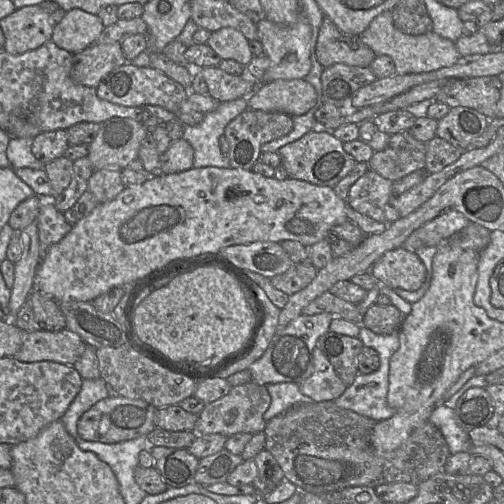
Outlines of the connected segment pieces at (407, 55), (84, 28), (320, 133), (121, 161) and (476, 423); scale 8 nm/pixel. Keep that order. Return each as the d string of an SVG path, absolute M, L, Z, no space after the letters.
M391 11L377 16L361 35L361 40L375 55L389 56L395 66L396 74L418 74L449 67L461 57L455 43L433 31L422 35L404 34L395 28Z
M74 8L54 26L52 41L59 48L76 55L94 44L104 28L97 15Z
M317 127L300 139L282 146L278 154L290 178L331 188L347 176L356 164L354 158L344 150L343 143L333 135L332 131L323 127Z
M113 117L100 123L99 131L89 144L88 158L94 170L120 170L127 168L129 163L138 158L138 151L148 129L132 118Z
M471 387L454 408L457 424L466 432L484 426L494 414L493 400L485 388Z

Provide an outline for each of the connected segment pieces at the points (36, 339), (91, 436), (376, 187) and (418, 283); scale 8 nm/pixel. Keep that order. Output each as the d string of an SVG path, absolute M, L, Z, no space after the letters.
M68 328L33 331L24 334L21 349L13 357L21 362L52 361L73 366L86 346L83 339Z
M108 396L96 402L90 409L83 413L77 423L78 435L86 441L106 444L147 436L156 428L156 411L156 407L141 399Z
M368 170L350 188L348 206L378 222L386 223L384 207L393 195L393 182Z
M403 247L387 251L369 273L378 284L391 289L418 290L426 280L426 267L415 252Z

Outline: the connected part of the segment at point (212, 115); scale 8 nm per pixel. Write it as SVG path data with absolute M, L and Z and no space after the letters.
M247 98L222 102L213 111L206 113L200 124L183 126L183 138L194 149L194 168L231 168L228 157L223 156L220 150L219 138L224 135L225 127L248 109Z

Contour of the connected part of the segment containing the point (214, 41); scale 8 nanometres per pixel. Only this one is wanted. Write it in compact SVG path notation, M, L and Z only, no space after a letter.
M232 27L221 28L211 32L207 45L223 60L234 60L247 66L253 55L249 48L249 40Z

